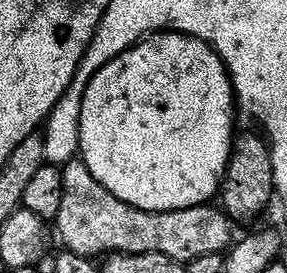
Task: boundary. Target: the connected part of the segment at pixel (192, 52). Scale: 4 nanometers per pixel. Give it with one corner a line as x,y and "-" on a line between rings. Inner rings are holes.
153,32
136,44
130,45
122,54
118,54
106,66
102,66
90,78
86,90
82,94
82,114
80,115
80,151
79,159
83,160
85,166
114,194
114,198
122,198
130,206
138,206
142,210
161,212
162,210
178,210
189,208
195,204
203,204
217,195
220,178
224,174
224,167
228,161
228,155
232,149
232,108
234,109
234,93
232,91
232,80
228,77
226,66
222,58
206,42
202,42
193,36
187,36
181,32

